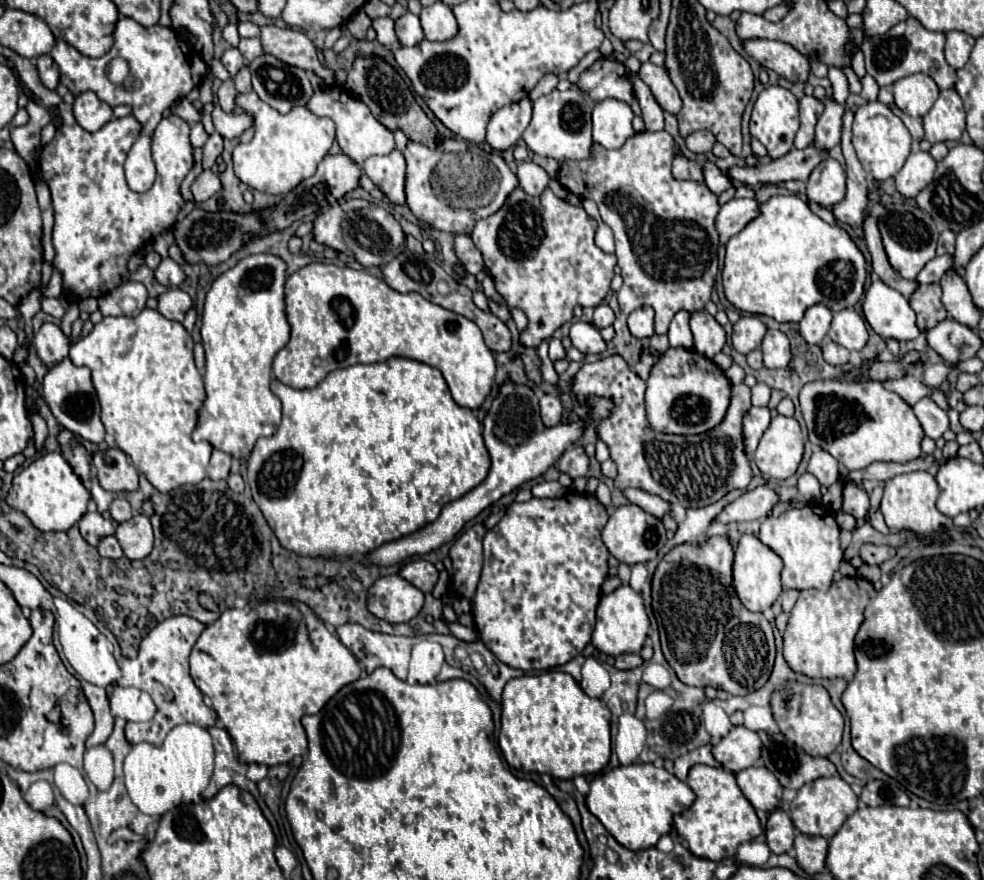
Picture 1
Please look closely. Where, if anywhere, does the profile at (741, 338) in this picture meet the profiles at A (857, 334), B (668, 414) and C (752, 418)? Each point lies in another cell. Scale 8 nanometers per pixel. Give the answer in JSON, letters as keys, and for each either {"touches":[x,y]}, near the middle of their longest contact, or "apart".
{"A":"apart","B":"apart","C":"apart"}

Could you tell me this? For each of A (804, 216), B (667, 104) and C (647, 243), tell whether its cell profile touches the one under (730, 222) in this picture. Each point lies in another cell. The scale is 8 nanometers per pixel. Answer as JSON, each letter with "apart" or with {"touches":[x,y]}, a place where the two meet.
{"A":{"touches":[745,225]},"B":"apart","C":{"touches":[715,225]}}

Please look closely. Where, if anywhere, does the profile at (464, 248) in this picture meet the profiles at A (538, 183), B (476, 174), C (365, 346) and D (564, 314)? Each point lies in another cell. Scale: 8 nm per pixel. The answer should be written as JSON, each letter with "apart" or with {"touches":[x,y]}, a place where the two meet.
{"A":"apart","B":{"touches":[461,233]},"C":"apart","D":{"touches":[477,248]}}

